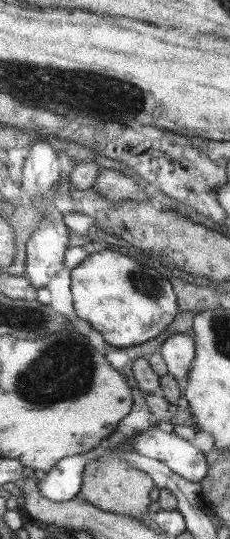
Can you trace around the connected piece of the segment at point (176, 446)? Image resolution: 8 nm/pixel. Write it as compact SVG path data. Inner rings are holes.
M149 425L147 430L131 437L131 440L137 453L165 463L189 482L199 483L207 474L205 453L177 435L170 426Z

